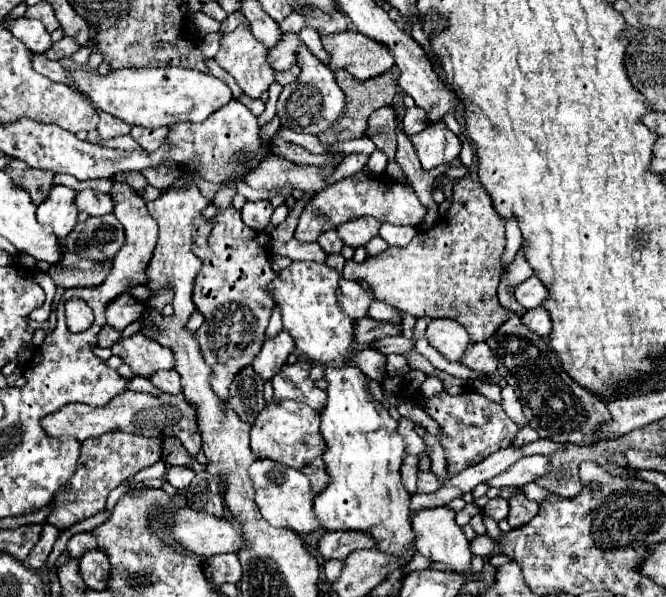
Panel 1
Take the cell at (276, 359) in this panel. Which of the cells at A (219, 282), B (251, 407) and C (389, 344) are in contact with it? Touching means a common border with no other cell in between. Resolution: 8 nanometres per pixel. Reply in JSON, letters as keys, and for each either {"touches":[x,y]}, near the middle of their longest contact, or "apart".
{"A":{"touches":[258,353]},"B":{"touches":[256,373]},"C":"apart"}

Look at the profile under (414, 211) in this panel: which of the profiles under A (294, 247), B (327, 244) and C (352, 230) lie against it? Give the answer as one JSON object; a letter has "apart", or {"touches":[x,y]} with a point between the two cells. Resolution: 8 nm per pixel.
{"A":{"touches":[304,241]},"B":{"touches":[325,232]},"C":{"touches":[358,217]}}

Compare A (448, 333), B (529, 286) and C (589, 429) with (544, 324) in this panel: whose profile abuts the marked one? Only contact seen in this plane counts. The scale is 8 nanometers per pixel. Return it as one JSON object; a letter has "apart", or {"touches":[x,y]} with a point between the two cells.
{"A":"apart","B":{"touches":[534,308]},"C":{"touches":[531,331]}}

